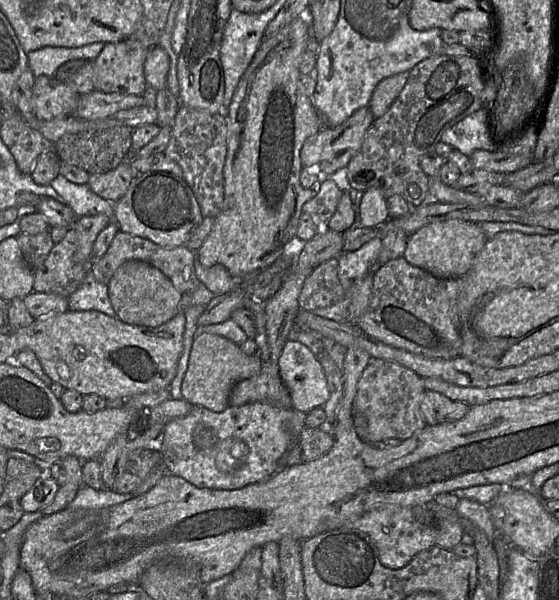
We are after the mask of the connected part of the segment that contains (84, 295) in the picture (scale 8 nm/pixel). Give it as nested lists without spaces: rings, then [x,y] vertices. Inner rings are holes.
[[[89,270],[80,287],[68,297],[68,310],[95,310],[111,317],[117,317],[111,304],[108,285],[97,281]]]

